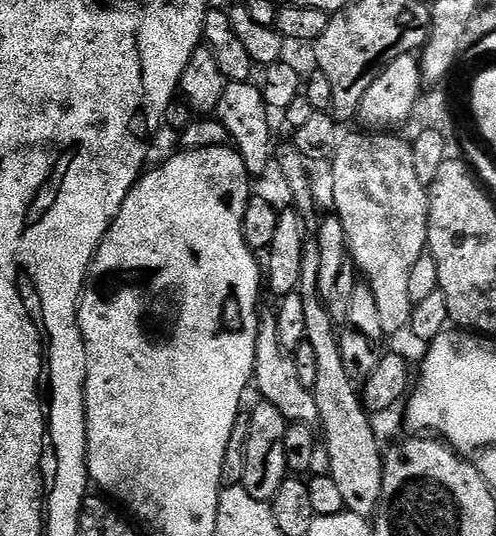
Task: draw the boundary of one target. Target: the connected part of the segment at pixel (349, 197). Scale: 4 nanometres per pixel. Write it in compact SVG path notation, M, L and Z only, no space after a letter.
M393 132L360 133L346 133L341 146L331 159L333 206L337 209L334 210L336 217L343 224L348 257L375 296L375 304L379 307L379 316L386 335L393 336L408 327L413 315L415 303L411 300L411 268L415 268L415 260L419 260L419 256L427 250L429 191L423 184L419 184L413 148L408 141L396 138L396 133Z

